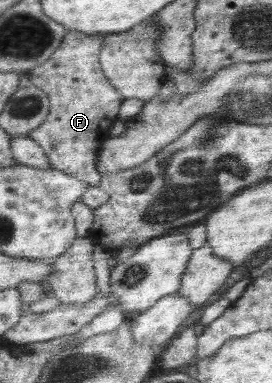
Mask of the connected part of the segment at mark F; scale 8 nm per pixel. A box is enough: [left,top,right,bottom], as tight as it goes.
[26,31,123,186]

